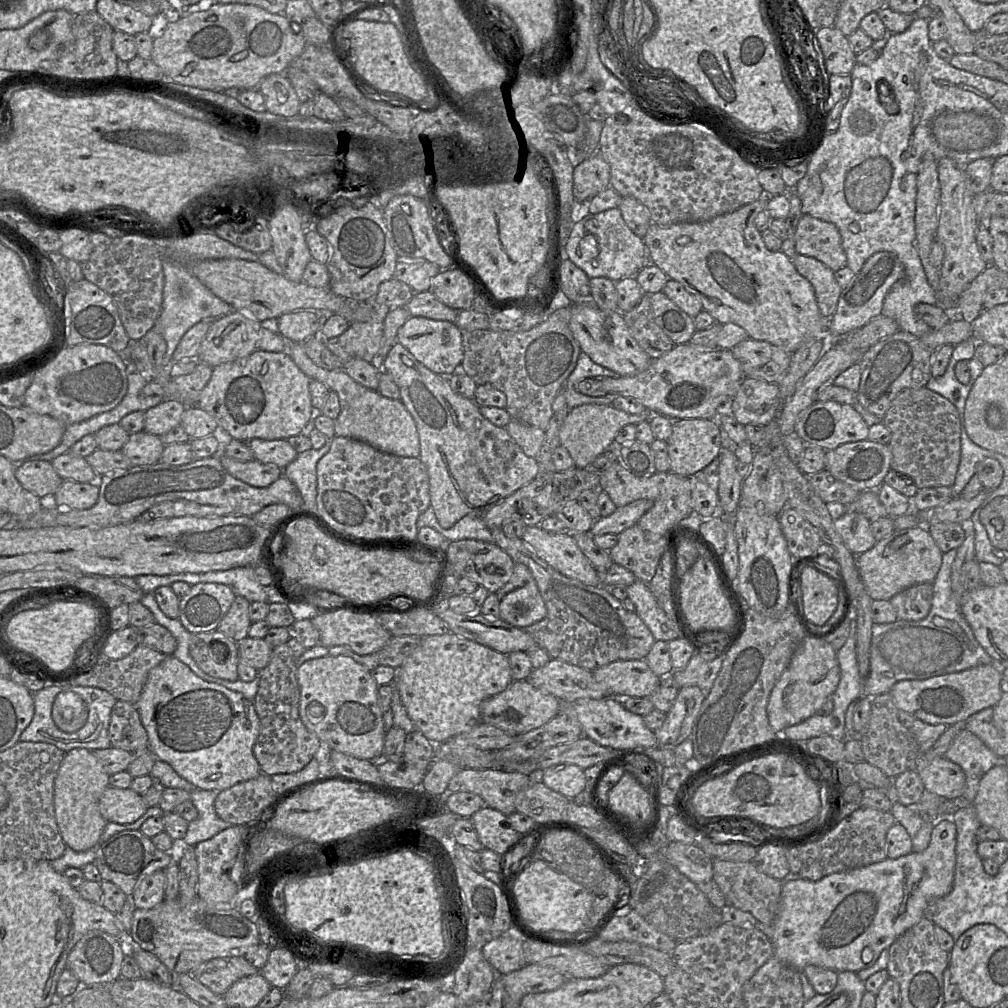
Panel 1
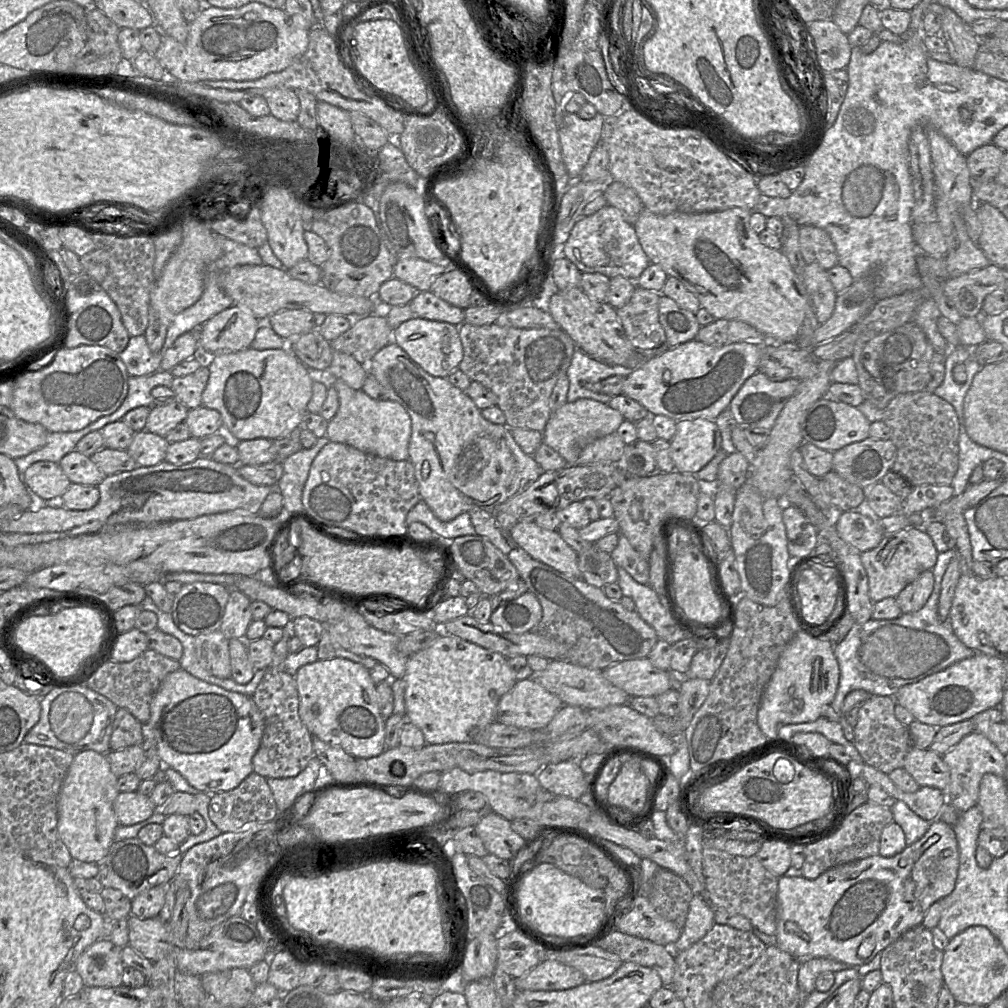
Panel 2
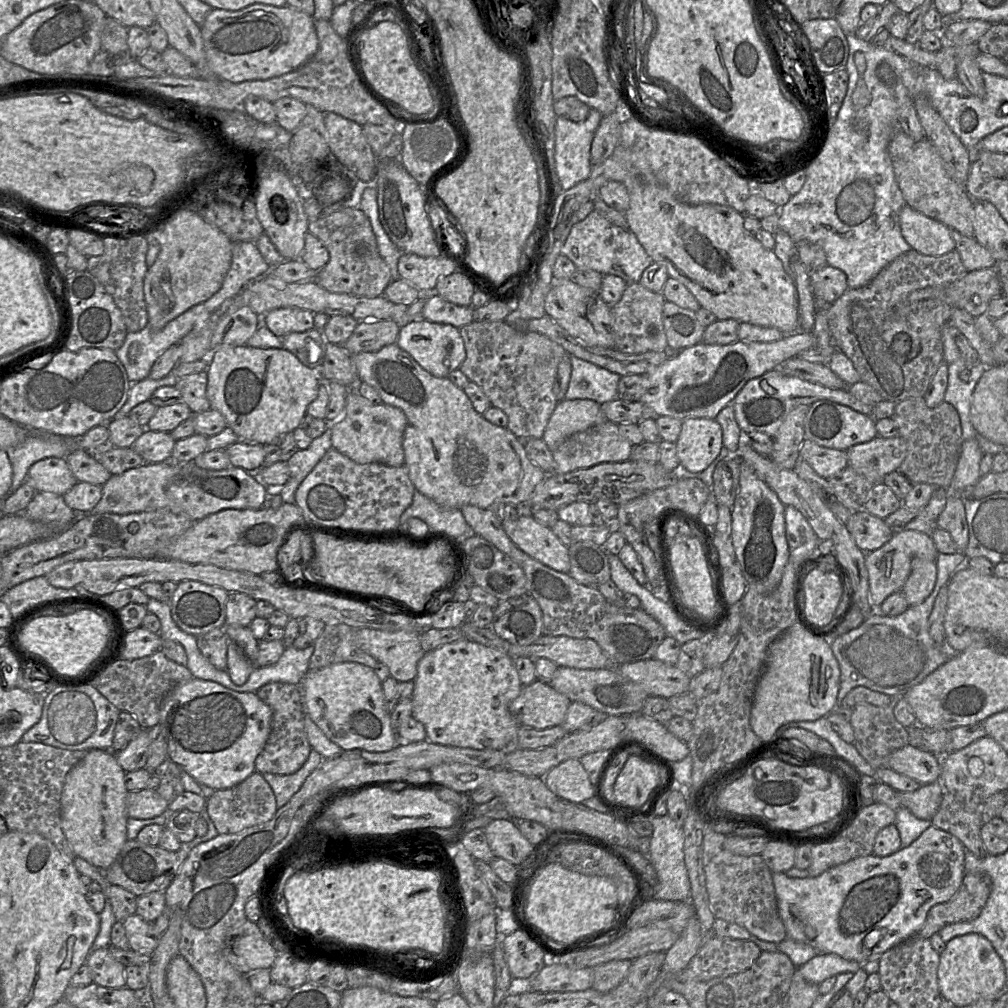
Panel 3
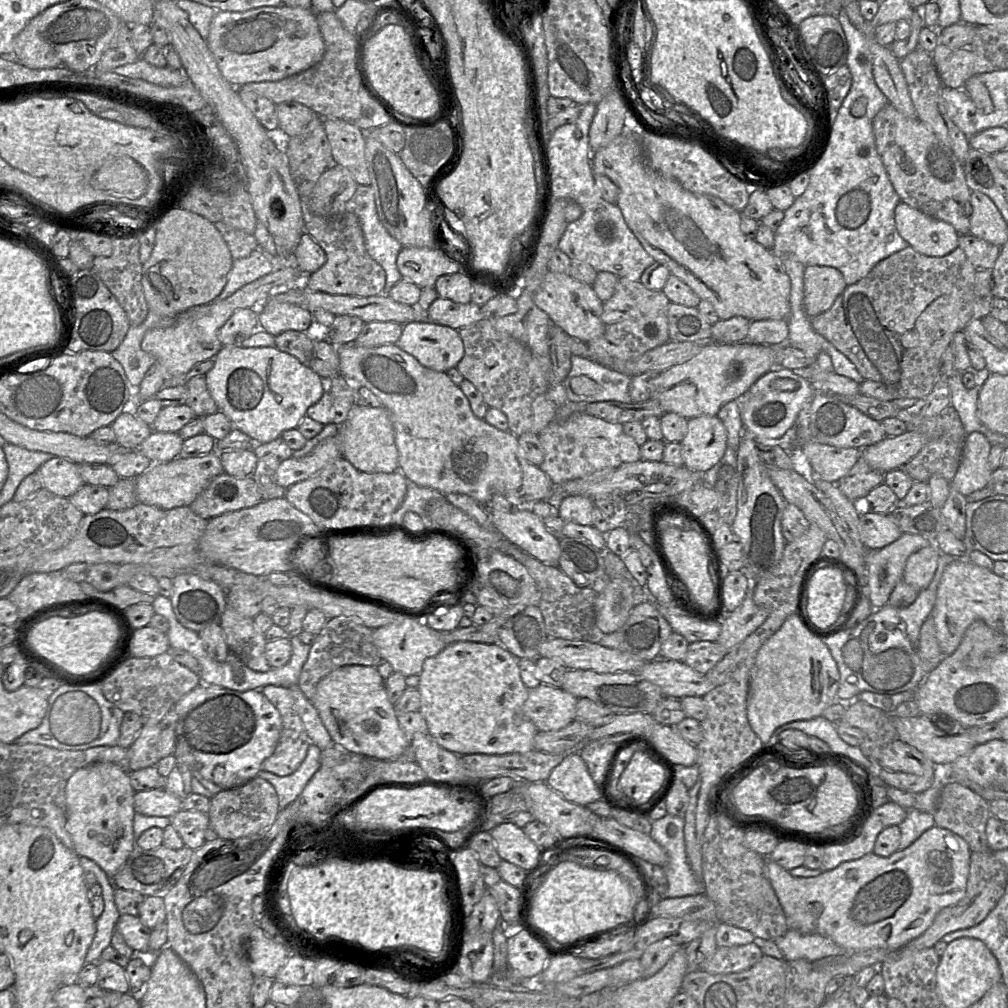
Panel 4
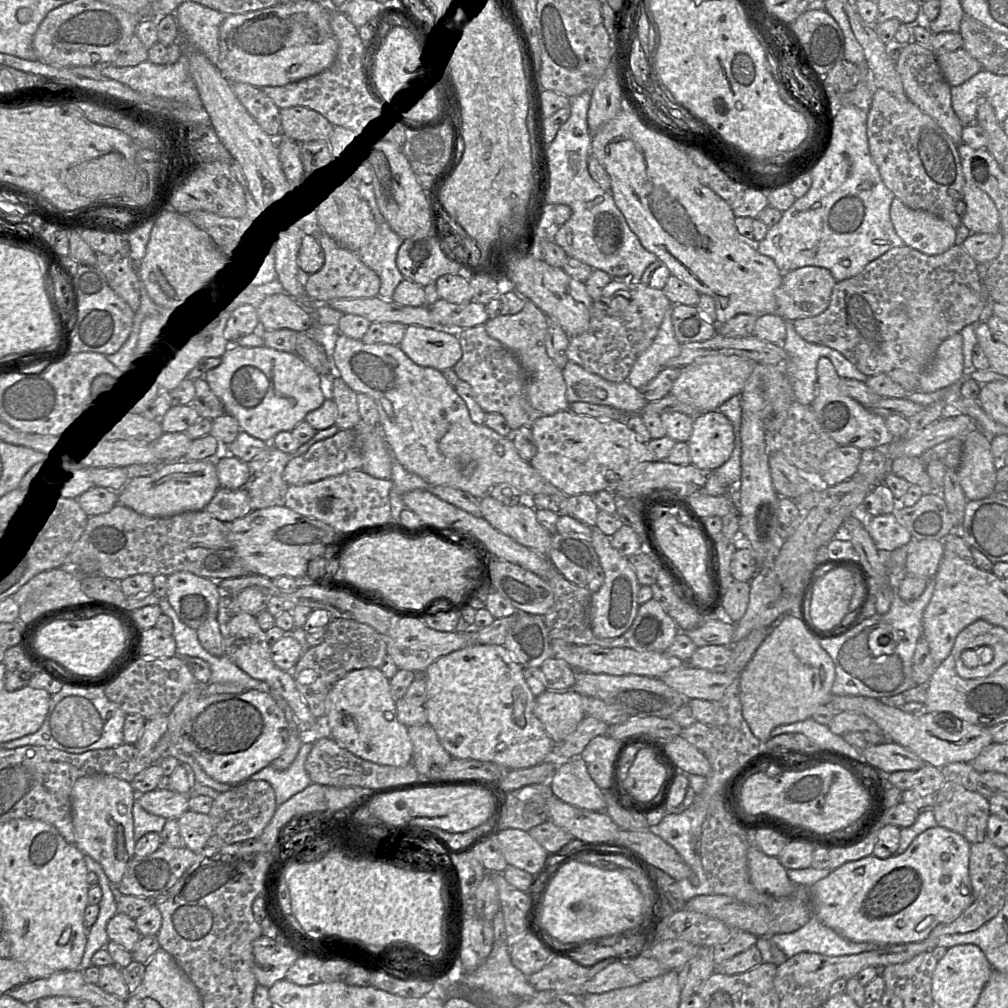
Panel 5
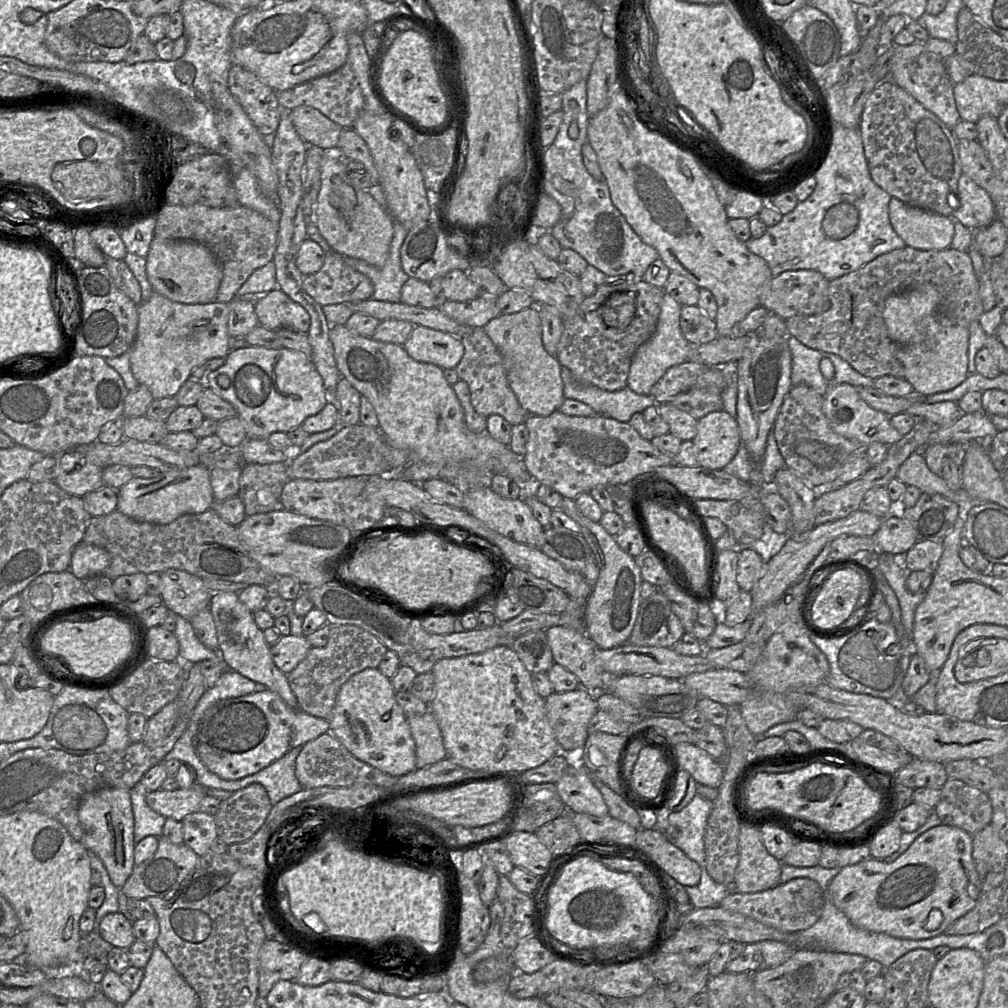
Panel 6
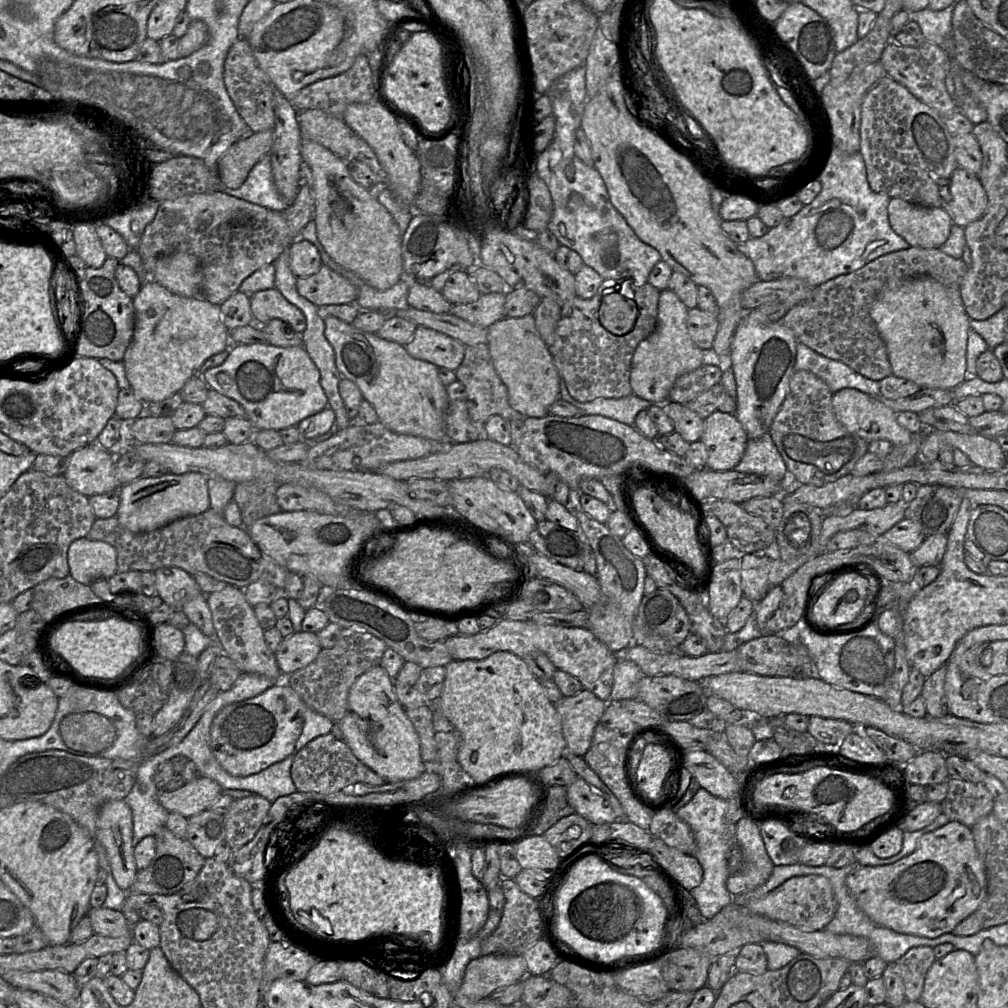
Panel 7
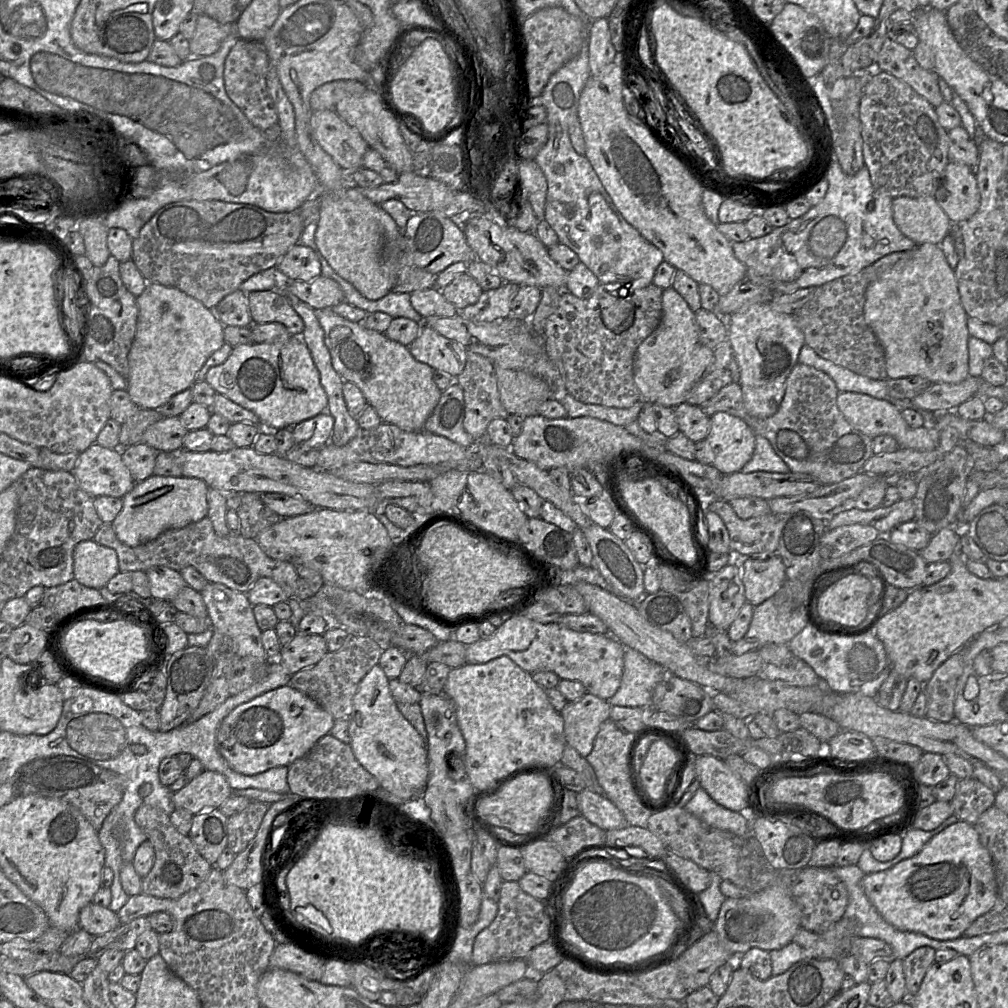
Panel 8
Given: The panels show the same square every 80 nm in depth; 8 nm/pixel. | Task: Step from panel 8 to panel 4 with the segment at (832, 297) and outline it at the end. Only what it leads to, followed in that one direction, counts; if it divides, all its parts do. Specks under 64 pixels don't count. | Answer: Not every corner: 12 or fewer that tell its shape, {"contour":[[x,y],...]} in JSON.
{"contour":[[958,246],[912,247],[813,329],[865,380],[923,399],[973,319]]}

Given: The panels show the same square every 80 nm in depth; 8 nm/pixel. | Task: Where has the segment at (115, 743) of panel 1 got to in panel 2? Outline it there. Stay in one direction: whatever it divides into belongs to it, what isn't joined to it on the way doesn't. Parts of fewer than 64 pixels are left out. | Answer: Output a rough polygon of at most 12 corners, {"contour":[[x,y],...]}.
{"contour":[[118,708],[110,749],[142,744],[146,728]]}

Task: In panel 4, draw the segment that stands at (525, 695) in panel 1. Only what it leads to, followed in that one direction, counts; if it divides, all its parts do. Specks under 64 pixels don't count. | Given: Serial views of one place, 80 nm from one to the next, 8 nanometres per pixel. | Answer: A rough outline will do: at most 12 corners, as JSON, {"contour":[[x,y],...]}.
{"contour":[[562,688],[530,689],[524,713],[538,731],[576,719],[578,698]]}

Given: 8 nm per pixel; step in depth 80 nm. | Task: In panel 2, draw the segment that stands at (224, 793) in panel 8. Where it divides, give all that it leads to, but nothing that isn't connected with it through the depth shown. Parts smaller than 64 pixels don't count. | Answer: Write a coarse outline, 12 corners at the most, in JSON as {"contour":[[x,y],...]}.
{"contour":[[119,792],[113,810],[119,825],[130,826],[157,808],[149,795]]}

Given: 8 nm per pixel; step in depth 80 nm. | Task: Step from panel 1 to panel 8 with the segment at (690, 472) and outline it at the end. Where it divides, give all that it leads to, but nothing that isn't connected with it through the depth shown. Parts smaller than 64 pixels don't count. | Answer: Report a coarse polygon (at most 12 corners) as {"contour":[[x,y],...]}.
{"contour":[[712,415],[704,440],[723,475],[752,458],[756,435],[742,419]]}

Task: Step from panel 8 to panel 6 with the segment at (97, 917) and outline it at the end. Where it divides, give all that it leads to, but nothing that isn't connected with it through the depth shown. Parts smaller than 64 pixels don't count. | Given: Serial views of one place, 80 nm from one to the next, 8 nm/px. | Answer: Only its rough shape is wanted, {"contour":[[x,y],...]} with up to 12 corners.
{"contour":[[121,912],[107,914],[99,935],[128,950],[136,940],[133,922]]}

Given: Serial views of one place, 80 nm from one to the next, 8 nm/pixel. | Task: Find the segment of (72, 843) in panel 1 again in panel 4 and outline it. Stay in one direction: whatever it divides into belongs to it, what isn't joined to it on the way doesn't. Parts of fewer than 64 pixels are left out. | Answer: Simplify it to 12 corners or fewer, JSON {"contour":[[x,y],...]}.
{"contour":[[109,762],[66,784],[66,829],[110,879],[135,847],[128,772]]}

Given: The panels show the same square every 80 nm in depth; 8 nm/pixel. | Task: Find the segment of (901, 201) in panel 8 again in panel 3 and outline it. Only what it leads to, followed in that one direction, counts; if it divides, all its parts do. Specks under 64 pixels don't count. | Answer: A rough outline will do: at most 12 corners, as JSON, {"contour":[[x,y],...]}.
{"contour":[[905,205],[901,233],[928,256],[955,249],[950,228]]}

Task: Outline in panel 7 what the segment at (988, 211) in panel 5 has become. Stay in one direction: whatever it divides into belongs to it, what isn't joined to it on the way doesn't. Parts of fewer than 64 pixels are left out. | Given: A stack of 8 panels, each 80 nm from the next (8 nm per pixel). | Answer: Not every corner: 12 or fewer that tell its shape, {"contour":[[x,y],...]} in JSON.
{"contour":[[956,168],[941,186],[942,209],[965,228],[987,209],[978,179]]}

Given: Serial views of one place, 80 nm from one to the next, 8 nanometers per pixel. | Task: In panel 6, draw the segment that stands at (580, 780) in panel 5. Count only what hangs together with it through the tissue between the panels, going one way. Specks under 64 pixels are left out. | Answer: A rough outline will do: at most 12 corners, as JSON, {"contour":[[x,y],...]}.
{"contour":[[577,761],[556,786],[568,811],[597,817],[608,806]]}

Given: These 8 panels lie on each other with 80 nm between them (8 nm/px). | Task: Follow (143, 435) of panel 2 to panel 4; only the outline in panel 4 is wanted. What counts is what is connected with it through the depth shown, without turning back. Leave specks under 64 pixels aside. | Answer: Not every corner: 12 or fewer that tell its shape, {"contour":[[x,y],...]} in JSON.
{"contour":[[152,431],[138,450],[153,463],[179,457],[178,433]]}

